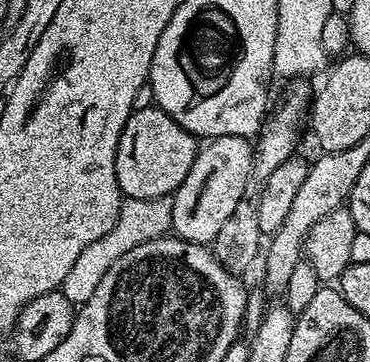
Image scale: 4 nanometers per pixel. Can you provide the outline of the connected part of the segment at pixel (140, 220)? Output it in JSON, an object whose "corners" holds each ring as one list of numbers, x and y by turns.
{"corners":[[168,197,131,198,122,201,119,220,115,220,115,228,111,228,111,232,107,232,107,236,99,236,99,240,95,240,95,244,87,244,87,248,83,248,83,252,79,252,79,260,75,260,75,264,71,264,71,272,67,272,67,276,59,288,61,293,67,296,67,300,71,300,75,304,91,300,95,288,99,288,99,280,103,280,103,276,107,276,107,268,111,268,111,264,115,264,115,260,119,260,119,256,131,252,131,248,135,248,147,240,163,238,170,233,172,207,172,201]]}

